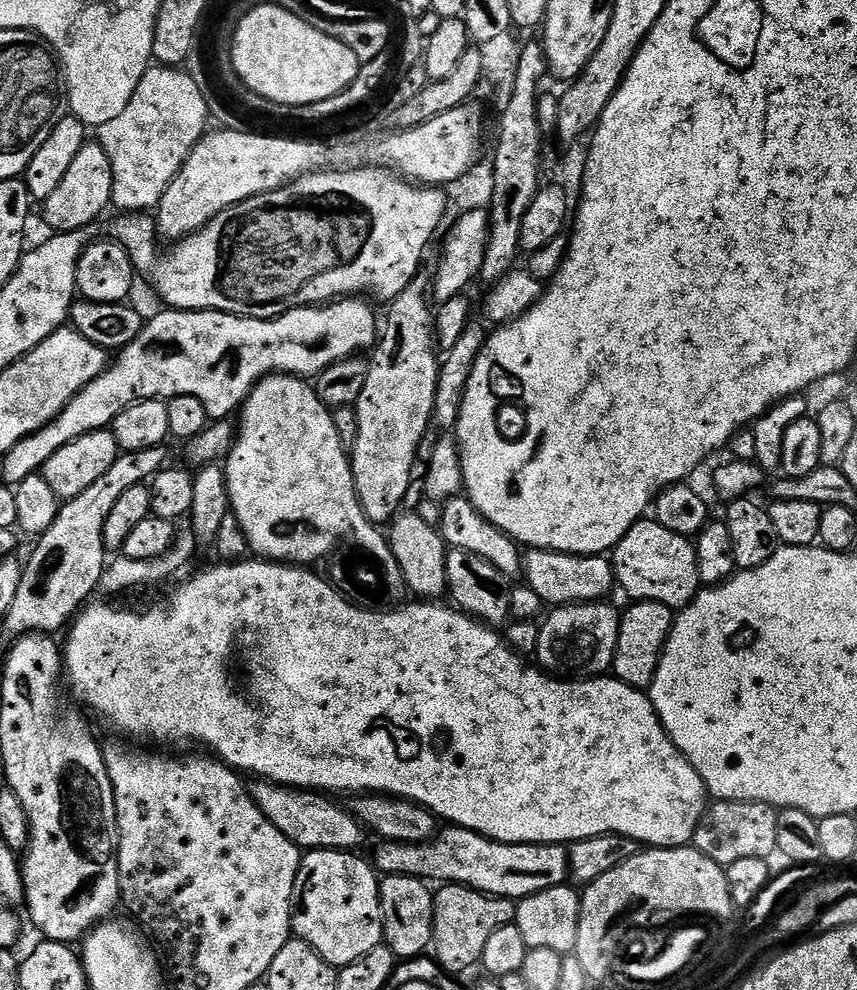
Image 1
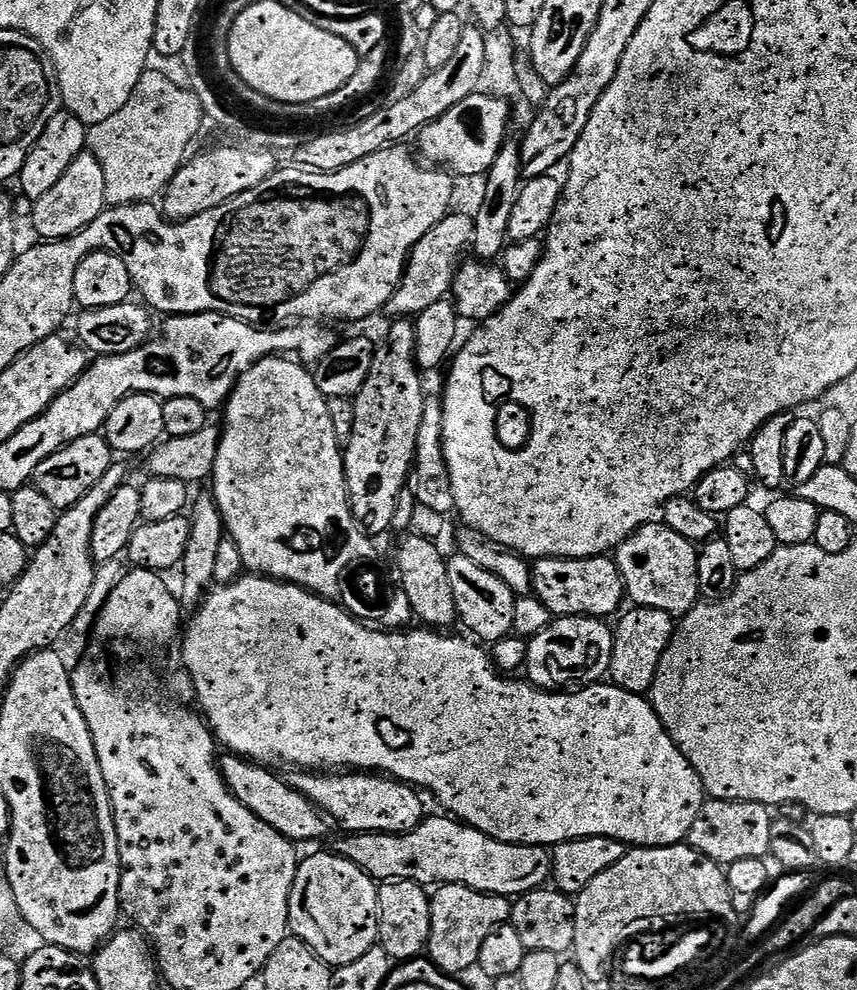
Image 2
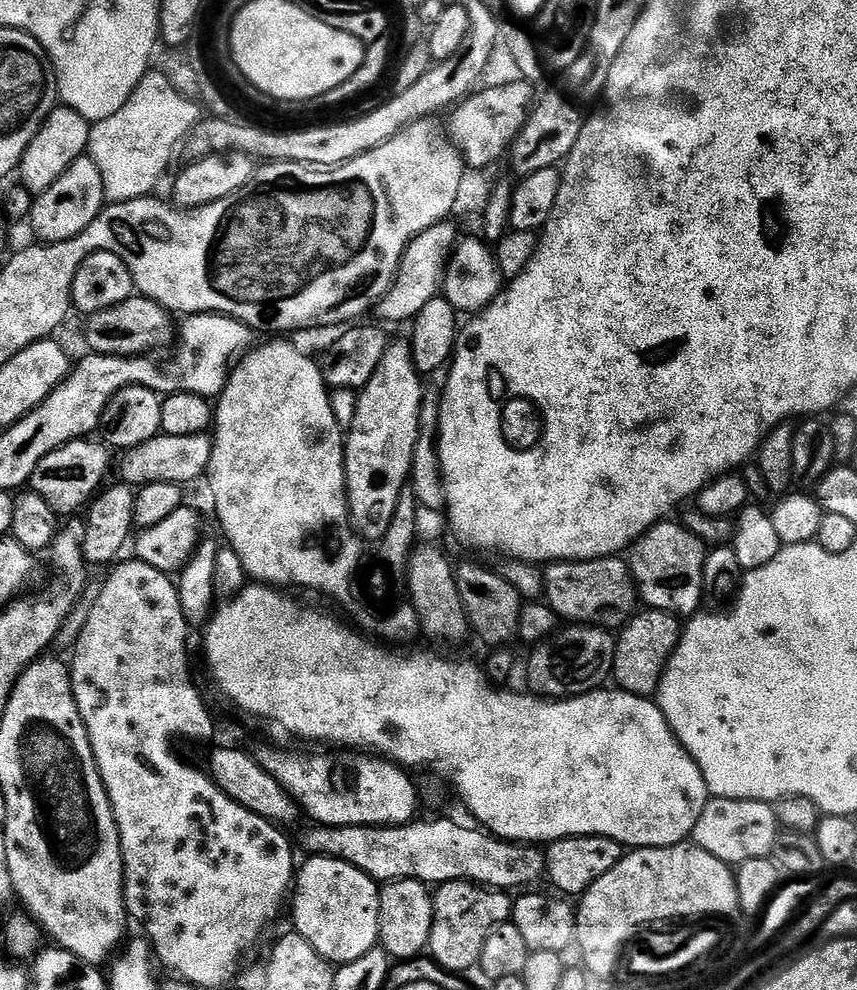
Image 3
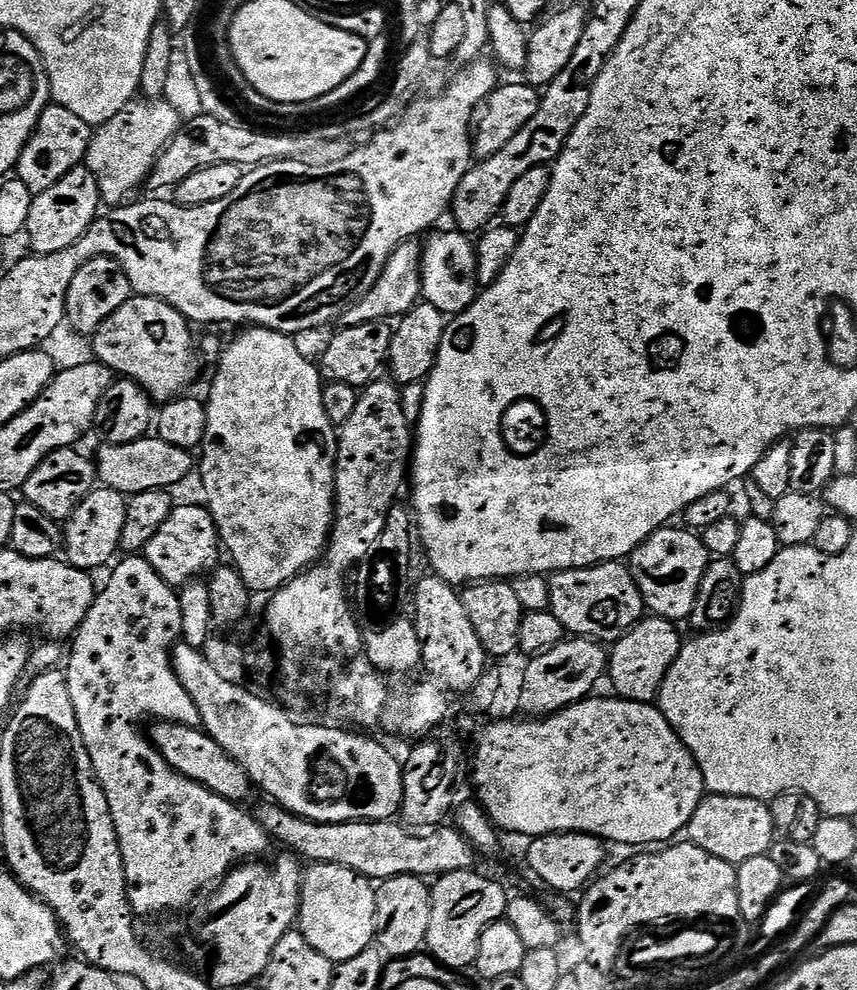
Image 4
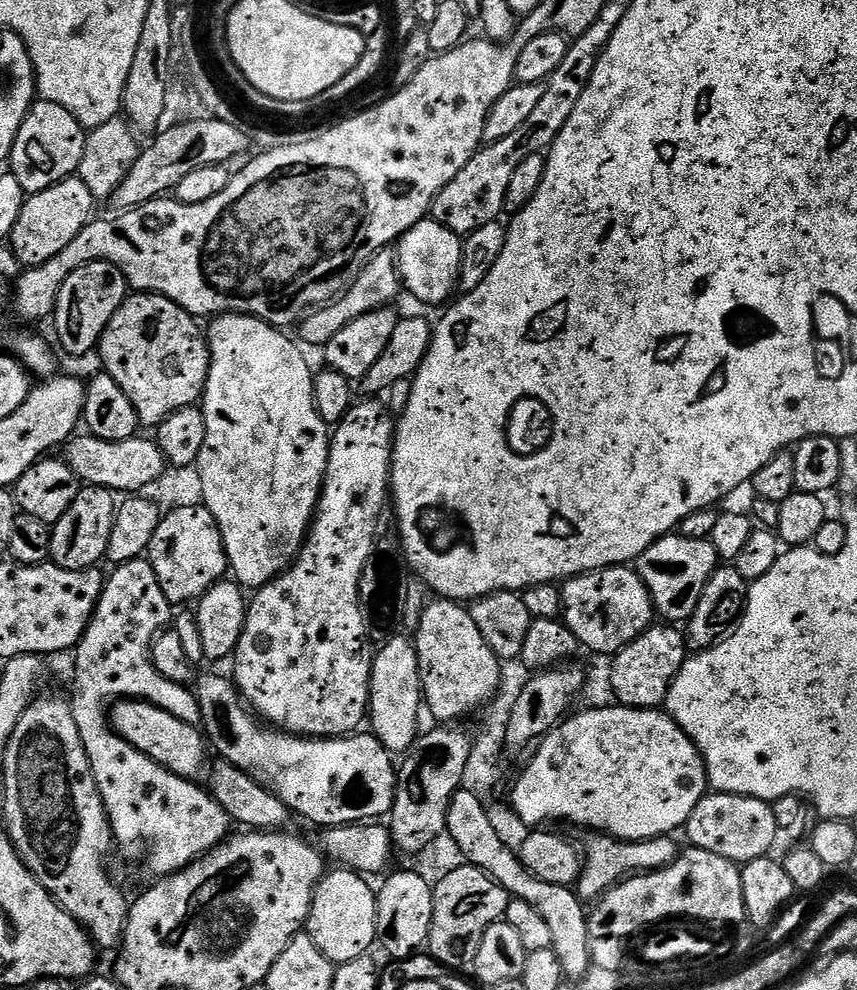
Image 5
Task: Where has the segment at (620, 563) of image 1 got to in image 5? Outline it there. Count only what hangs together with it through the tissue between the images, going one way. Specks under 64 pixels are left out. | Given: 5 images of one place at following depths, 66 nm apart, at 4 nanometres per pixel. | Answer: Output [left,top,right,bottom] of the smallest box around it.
[636,534,719,622]

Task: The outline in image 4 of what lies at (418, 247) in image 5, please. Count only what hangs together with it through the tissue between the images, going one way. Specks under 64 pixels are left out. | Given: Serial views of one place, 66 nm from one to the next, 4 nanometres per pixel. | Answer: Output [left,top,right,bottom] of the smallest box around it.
[418,230,478,318]

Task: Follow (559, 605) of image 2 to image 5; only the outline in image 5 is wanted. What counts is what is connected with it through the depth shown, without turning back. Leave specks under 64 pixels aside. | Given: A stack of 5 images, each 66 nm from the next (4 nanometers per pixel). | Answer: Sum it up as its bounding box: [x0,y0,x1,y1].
[562,566,654,654]

